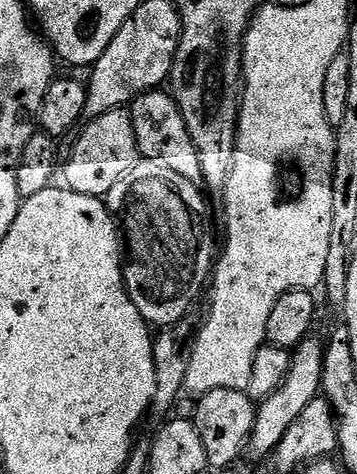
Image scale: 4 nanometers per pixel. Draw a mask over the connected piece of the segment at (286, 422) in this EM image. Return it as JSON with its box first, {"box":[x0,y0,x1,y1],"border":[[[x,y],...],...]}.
{"box":[247,337,325,457],"border":[[[316,337],[304,339],[292,352],[291,369],[287,373],[283,385],[279,385],[279,389],[275,389],[275,393],[271,393],[271,397],[267,397],[257,407],[255,425],[247,448],[250,456],[252,454],[265,455],[264,457],[272,456],[273,452],[277,450],[279,441],[283,441],[283,433],[287,433],[287,429],[291,429],[295,417],[299,417],[299,413],[303,413],[303,409],[307,409],[307,405],[311,405],[311,401],[318,398],[323,377],[324,352],[325,343],[317,340]]]}

